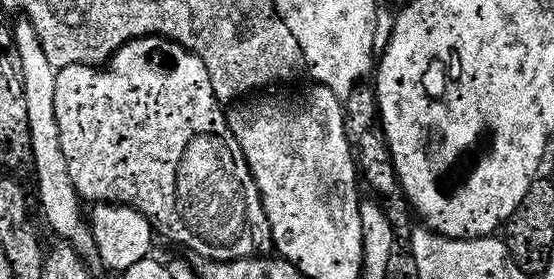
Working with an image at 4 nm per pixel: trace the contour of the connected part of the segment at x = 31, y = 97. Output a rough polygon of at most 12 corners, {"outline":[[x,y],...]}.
{"outline":[[28,21],[17,62],[45,222],[84,260],[93,227],[55,120],[57,70]]}

